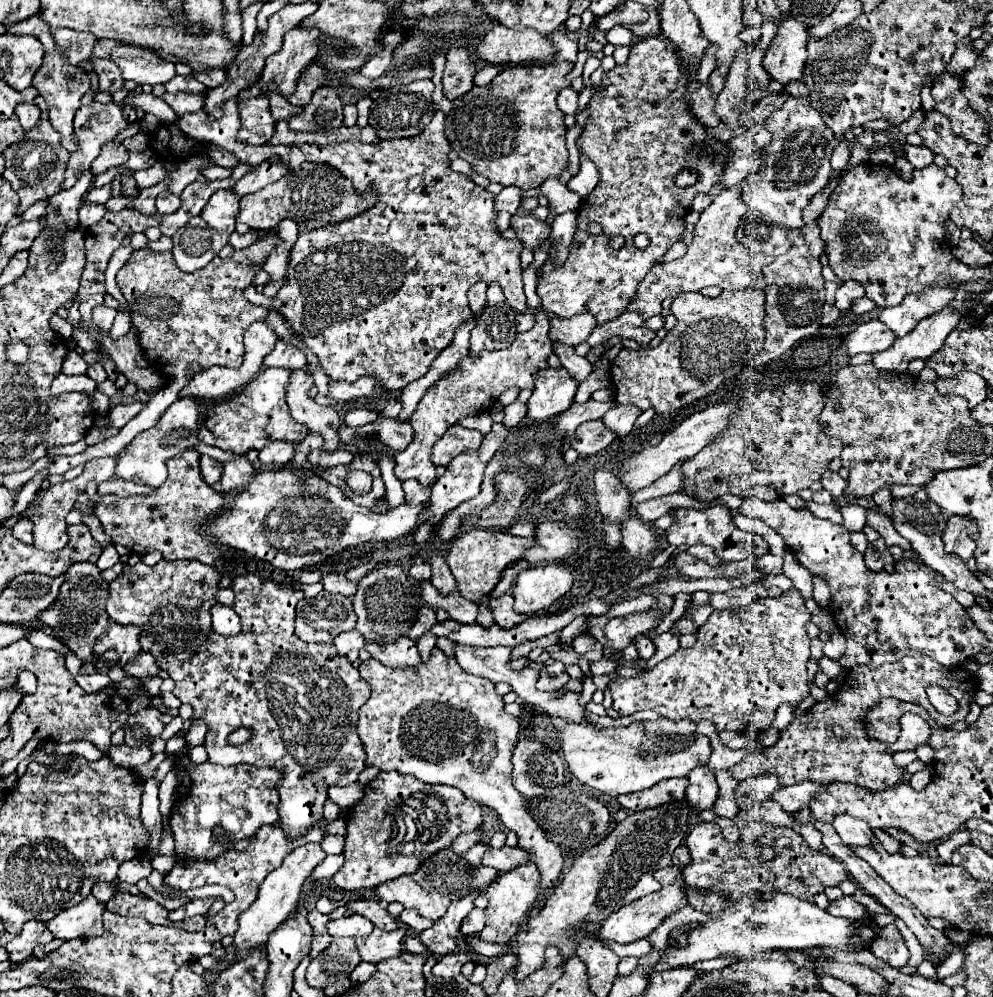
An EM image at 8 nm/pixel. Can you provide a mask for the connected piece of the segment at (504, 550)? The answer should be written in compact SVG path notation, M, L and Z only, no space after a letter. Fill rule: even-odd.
M471 528L463 534L459 534L449 552L447 552L447 564L451 574L457 580L457 588L459 592L479 604L487 598L487 594L497 586L497 580L501 578L501 572L511 564L523 558L523 552L529 548L533 540L531 538L517 538L499 530L483 530L483 528Z

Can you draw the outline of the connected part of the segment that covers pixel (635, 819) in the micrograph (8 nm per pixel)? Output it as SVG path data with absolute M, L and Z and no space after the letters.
M685 800L633 812L623 822L615 824L607 838L575 856L573 866L565 872L559 886L555 886L543 910L517 934L517 980L523 980L543 966L547 944L557 946L561 956L569 958L577 948L575 932L569 932L571 926L579 922L603 922L611 912L623 908L623 904L657 892L661 884L653 878L653 872L671 864L673 850L681 846L687 836L689 812L691 808Z

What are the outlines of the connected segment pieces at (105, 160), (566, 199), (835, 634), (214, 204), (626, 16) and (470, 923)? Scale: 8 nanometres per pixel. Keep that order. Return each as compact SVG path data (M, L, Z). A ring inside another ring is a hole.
M107 142L101 148L101 154L97 156L97 160L93 162L93 174L101 174L109 168L117 168L123 166L127 162L127 148L123 144L117 142Z
M549 178L543 182L543 186L539 186L537 190L525 190L521 194L521 198L527 198L527 196L547 196L549 200L549 208L551 208L551 214L559 216L567 210L575 210L581 206L581 198L571 192L567 186L563 186L559 182L559 178Z
M833 630L831 632L831 640L823 646L823 654L833 658L833 660L839 660L839 656L843 652L845 652L845 636L839 630Z
M217 190L207 206L203 208L201 216L207 224L219 232L235 232L235 216L239 214L239 196L233 190Z
M627 2L617 12L607 14L605 18L597 18L597 28L589 26L589 38L593 38L595 30L609 32L617 24L635 24L635 22L643 22L643 20L647 20L647 12L643 12L643 6L639 6L635 2Z
M473 908L461 922L461 934L473 934L481 932L485 926L485 912L479 908Z

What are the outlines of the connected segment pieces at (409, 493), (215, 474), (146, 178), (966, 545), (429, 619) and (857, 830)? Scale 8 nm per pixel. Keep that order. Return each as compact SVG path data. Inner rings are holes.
M405 480L403 482L403 490L405 490L405 498L407 498L407 504L425 504L431 496L431 488L423 488L417 480Z
M201 456L199 458L199 466L201 466L201 476L203 480L209 484L209 486L215 486L219 482L219 476L223 472L221 468L221 462L209 458L209 456Z
M156 162L148 169L135 171L134 173L140 173L140 180L136 178L137 185L140 189L158 184L168 175L164 165L160 162Z
M953 516L947 522L945 534L943 534L943 542L945 542L945 550L951 554L961 556L965 562L973 556L975 552L975 538L977 538L977 524L973 518L967 516Z
M427 606L419 608L419 612L417 612L417 622L413 624L409 638L417 640L423 632L431 630L431 628L435 626L435 622L437 622L437 620L435 620L435 610L433 610L433 608L427 608Z
M839 814L835 816L833 826L837 834L841 836L841 842L847 846L863 846L873 840L873 832L865 820L859 820L847 814Z

